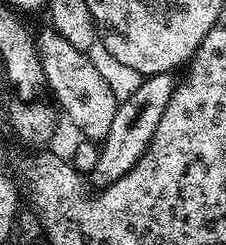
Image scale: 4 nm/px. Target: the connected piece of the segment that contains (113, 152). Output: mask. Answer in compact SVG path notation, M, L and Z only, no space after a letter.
M168 71L147 75L134 87L127 100L119 102L116 117L112 117L112 125L108 125L108 133L98 148L96 169L92 169L88 176L95 188L101 189L112 185L112 181L120 181L120 177L124 177L124 173L131 171L136 161L140 161L152 141L152 133L156 133L156 125L160 125L160 117L164 117L164 109L168 109L168 101L174 96L174 78Z

